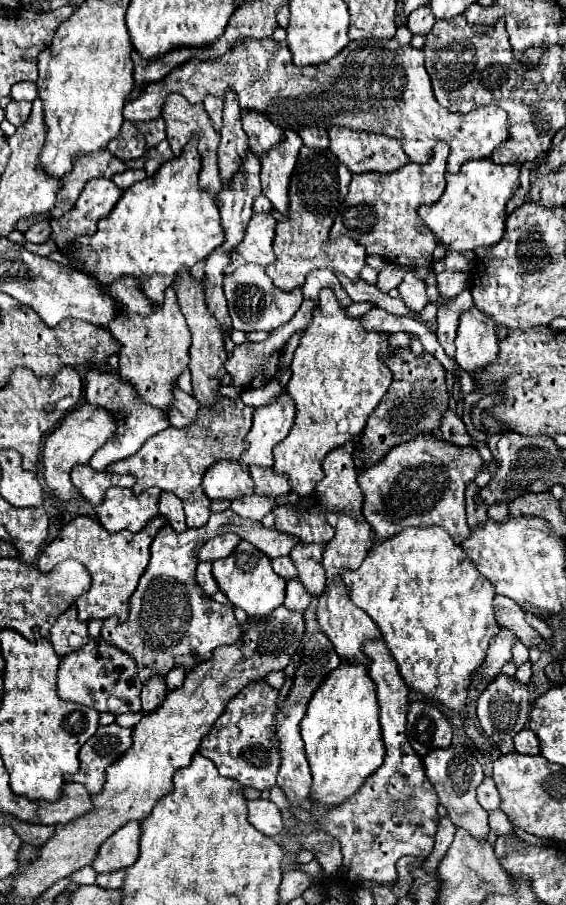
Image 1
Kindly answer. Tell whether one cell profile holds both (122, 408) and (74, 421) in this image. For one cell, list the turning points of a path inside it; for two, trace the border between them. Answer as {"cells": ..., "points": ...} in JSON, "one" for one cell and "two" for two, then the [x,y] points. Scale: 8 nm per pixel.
{"cells":"two","points":[[83,401],[110,408],[110,411],[112,411],[117,419],[116,434],[111,439],[108,439],[108,442],[92,455],[88,464]]}

